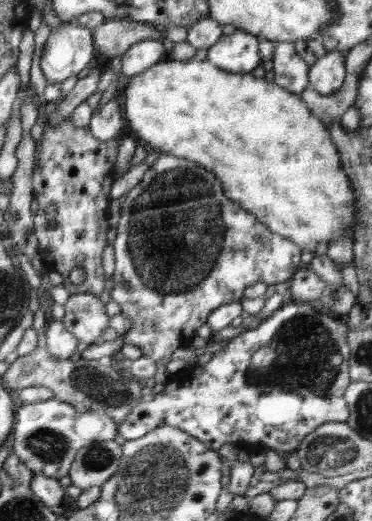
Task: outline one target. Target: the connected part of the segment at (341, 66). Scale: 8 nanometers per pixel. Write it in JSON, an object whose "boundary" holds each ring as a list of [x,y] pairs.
{"boundary":[[[327,51],[309,67],[308,86],[322,95],[333,94],[344,83],[346,57],[342,51]]]}

